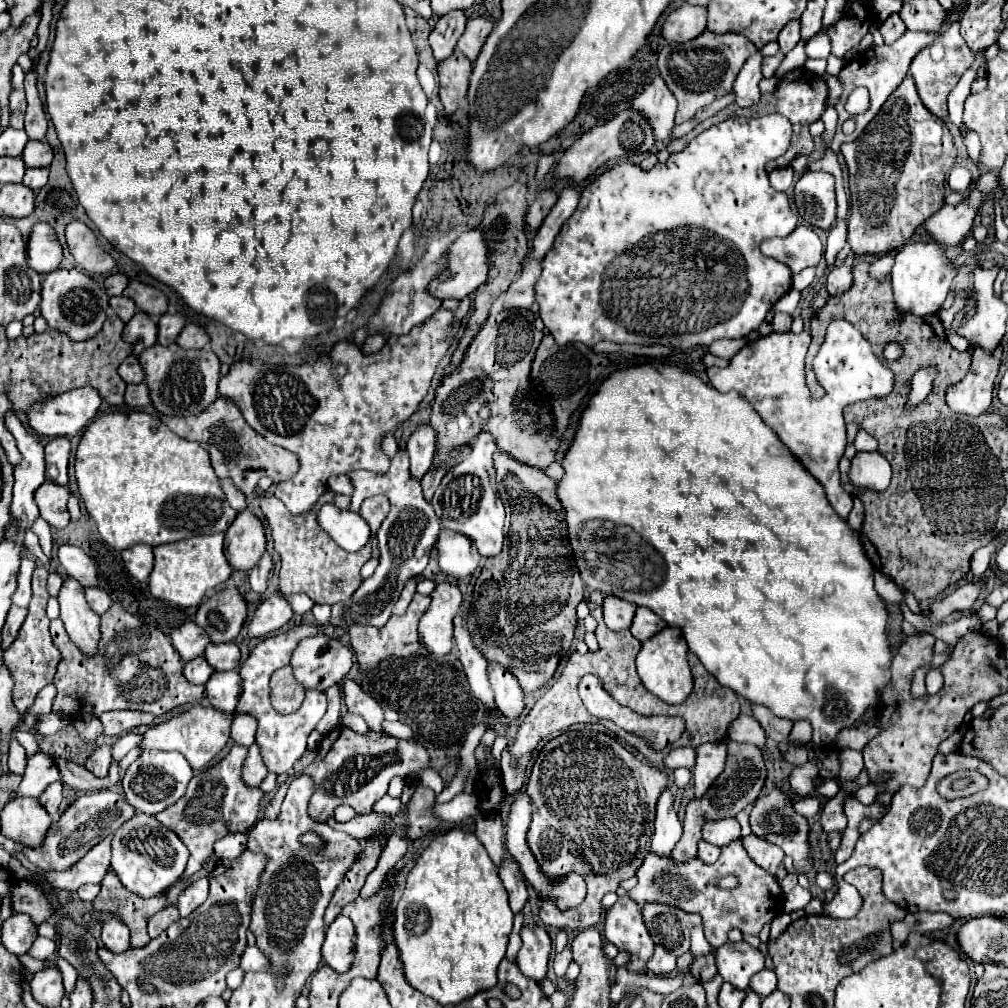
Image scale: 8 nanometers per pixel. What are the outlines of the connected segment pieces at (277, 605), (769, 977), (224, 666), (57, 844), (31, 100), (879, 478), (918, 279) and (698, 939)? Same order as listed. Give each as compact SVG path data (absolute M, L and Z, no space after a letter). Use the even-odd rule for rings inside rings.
M272 594L264 598L256 608L256 614L248 626L248 632L252 638L264 638L270 632L280 630L284 624L288 624L292 616L294 612L290 608L290 602L280 594Z
M760 970L752 980L750 980L750 990L756 992L760 998L766 998L776 990L776 974L774 970Z
M234 642L208 644L204 658L214 670L236 670L240 664L240 650Z
M100 790L90 792L84 796L78 796L56 822L50 824L46 832L46 840L38 848L26 848L18 844L20 854L24 860L30 860L42 870L66 870L72 864L76 864L92 846L96 846L100 840L104 840L108 834L114 834L126 820L134 816L134 808L116 792L112 790Z
M30 70L30 72L26 74L24 90L26 90L26 100L28 100L24 130L26 130L26 134L28 134L30 140L42 140L44 134L46 134L46 128L48 128L48 122L46 122L46 114L44 114L42 102L40 102L40 98L38 98L36 74L34 74L34 70Z
M858 452L850 466L850 484L854 486L854 494L858 496L858 490L870 488L876 492L882 492L890 484L890 464L884 456L878 452Z
M908 242L896 254L896 264L892 268L892 288L894 300L904 312L912 312L916 316L926 316L938 312L944 304L950 284L956 276L956 268L948 262L946 254L934 242Z
M702 926L696 928L696 932L692 932L692 948L690 948L690 954L698 960L698 958L704 958L704 956L710 956L714 950L712 946L706 942L704 938L704 932L702 932Z

